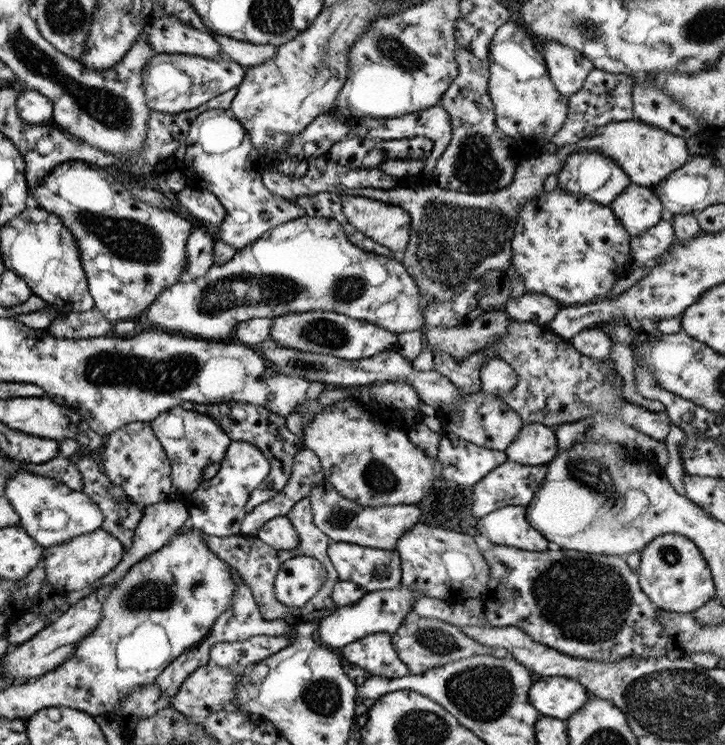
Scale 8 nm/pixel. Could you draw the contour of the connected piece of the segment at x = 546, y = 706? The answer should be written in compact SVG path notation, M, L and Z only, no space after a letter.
M549 676L537 677L528 690L528 702L539 716L566 721L589 698L585 687L573 679Z

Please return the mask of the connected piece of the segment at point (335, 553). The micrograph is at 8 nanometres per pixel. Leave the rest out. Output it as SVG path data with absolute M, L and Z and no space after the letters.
M330 541L327 544L327 555L336 570L339 580L353 582L367 590L367 592L380 591L383 589L396 589L401 582L401 559L395 550L376 549L367 546L359 546L349 542Z

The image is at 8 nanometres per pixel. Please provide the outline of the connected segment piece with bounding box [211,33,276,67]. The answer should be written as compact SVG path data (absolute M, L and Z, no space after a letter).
M217 33L211 35L218 42L221 53L244 67L260 65L275 55L276 47L273 45L253 44Z

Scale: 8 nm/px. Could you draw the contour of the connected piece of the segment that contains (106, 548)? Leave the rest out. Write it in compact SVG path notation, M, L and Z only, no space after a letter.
M101 529L77 535L58 545L43 548L41 567L51 586L61 586L70 595L72 591L85 590L105 576L123 556L123 547L111 533Z

